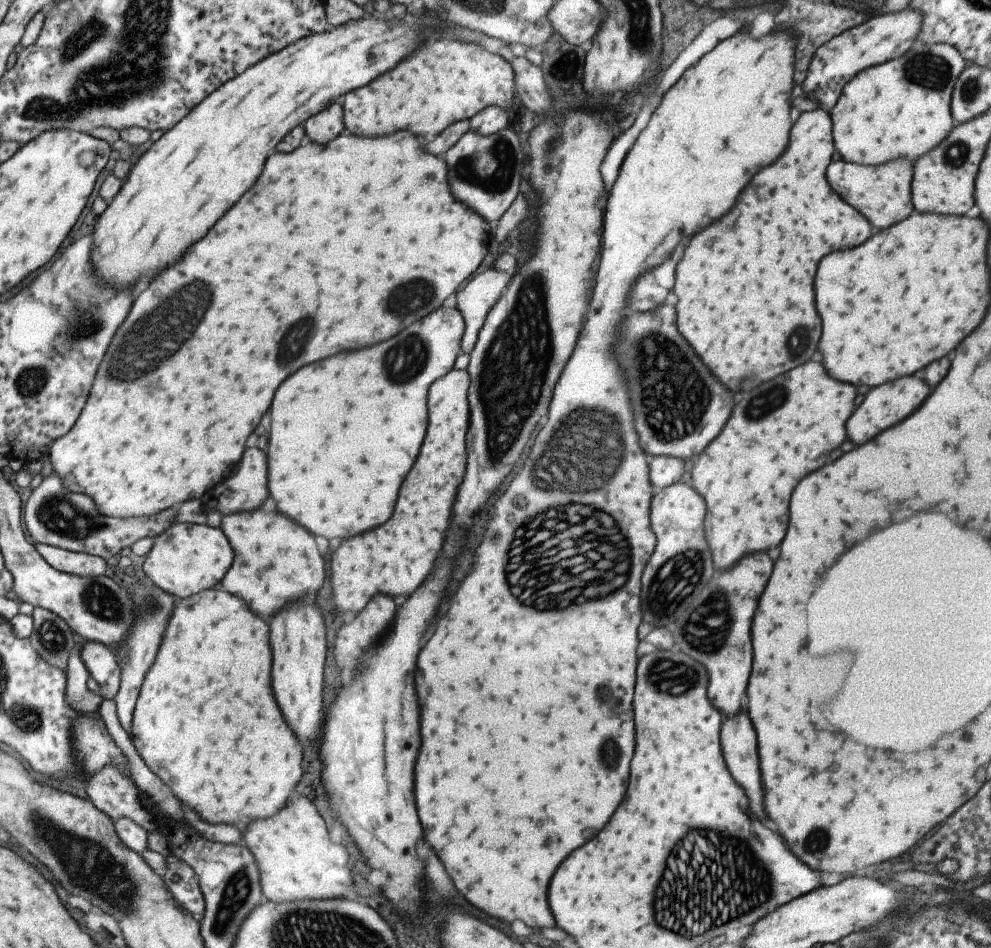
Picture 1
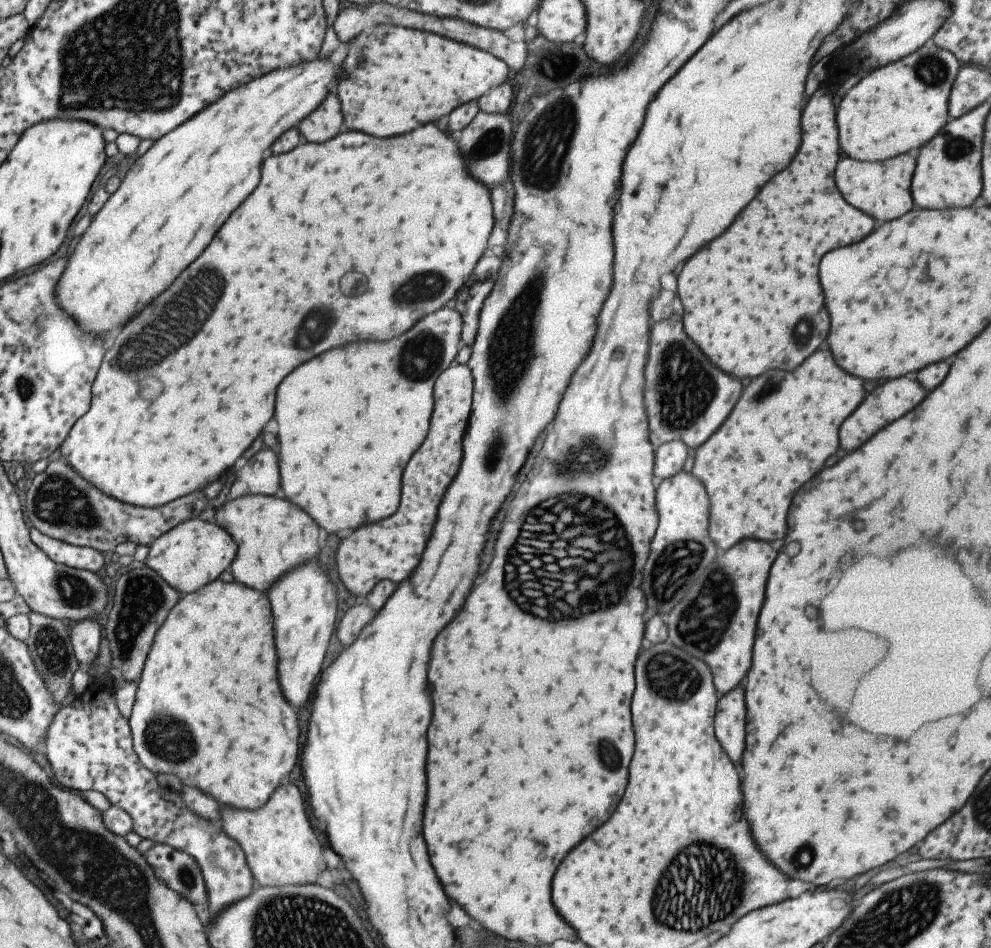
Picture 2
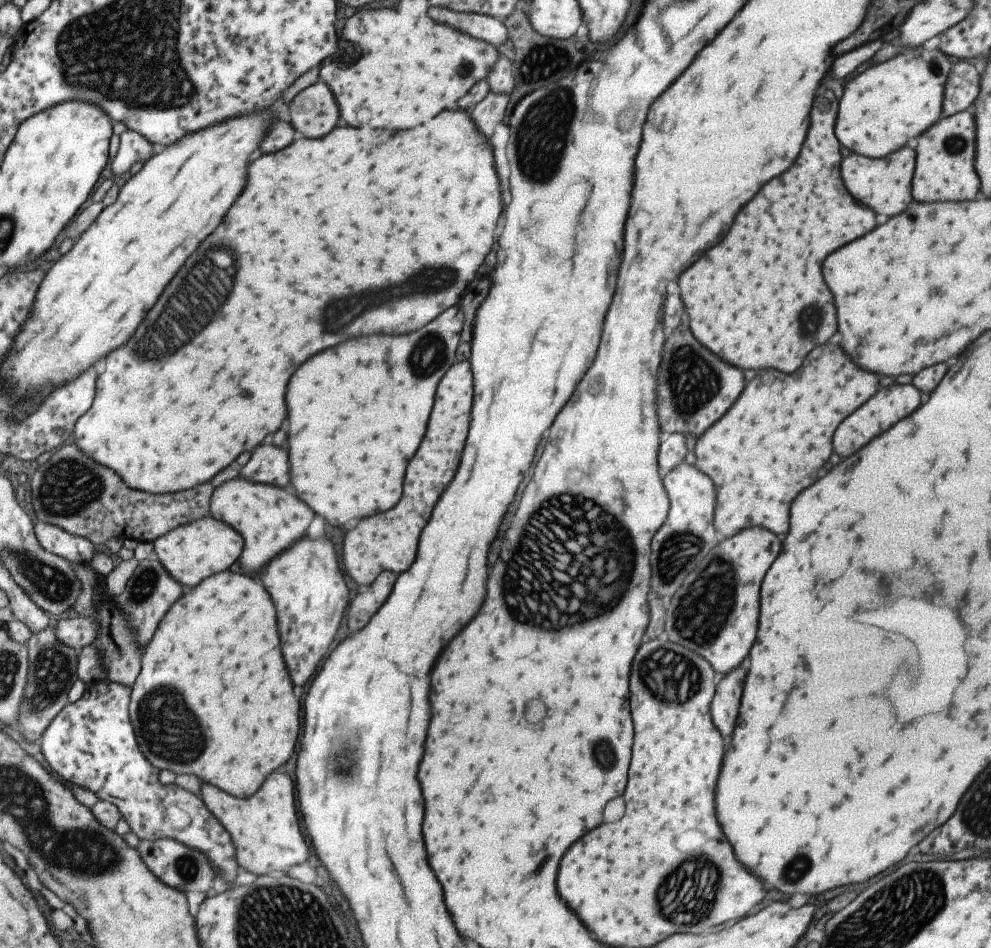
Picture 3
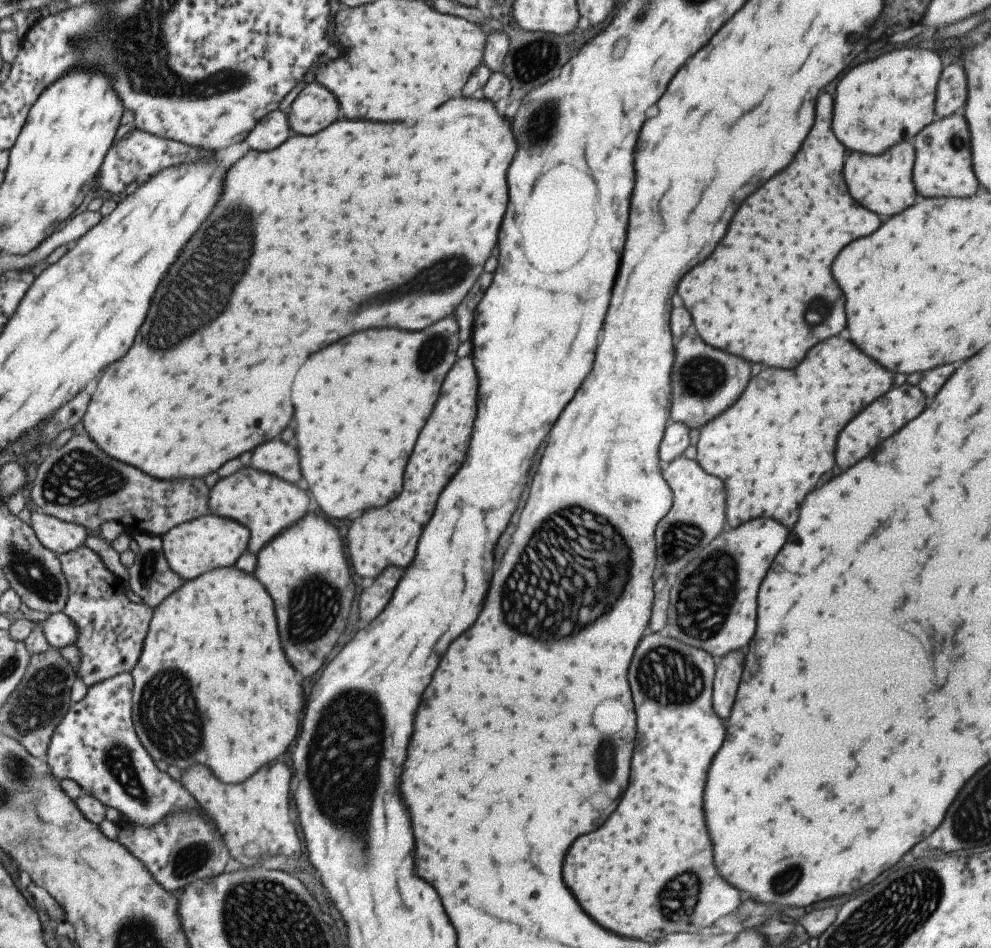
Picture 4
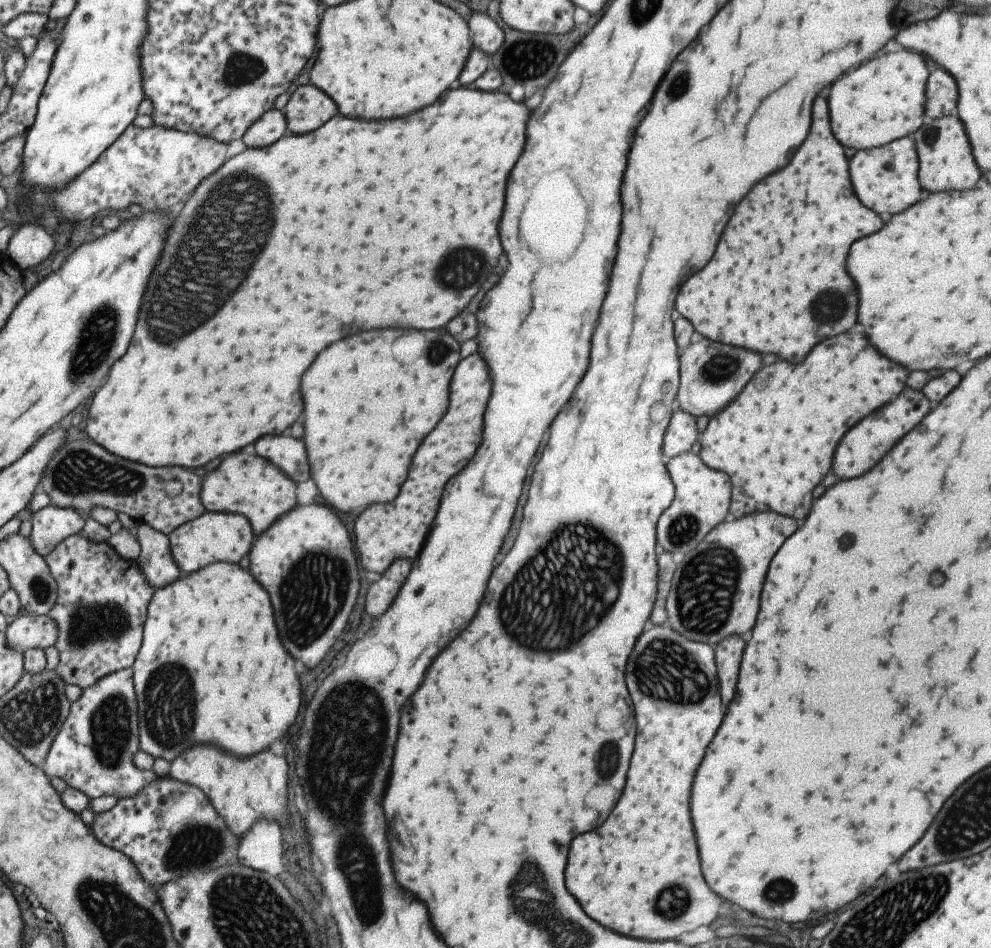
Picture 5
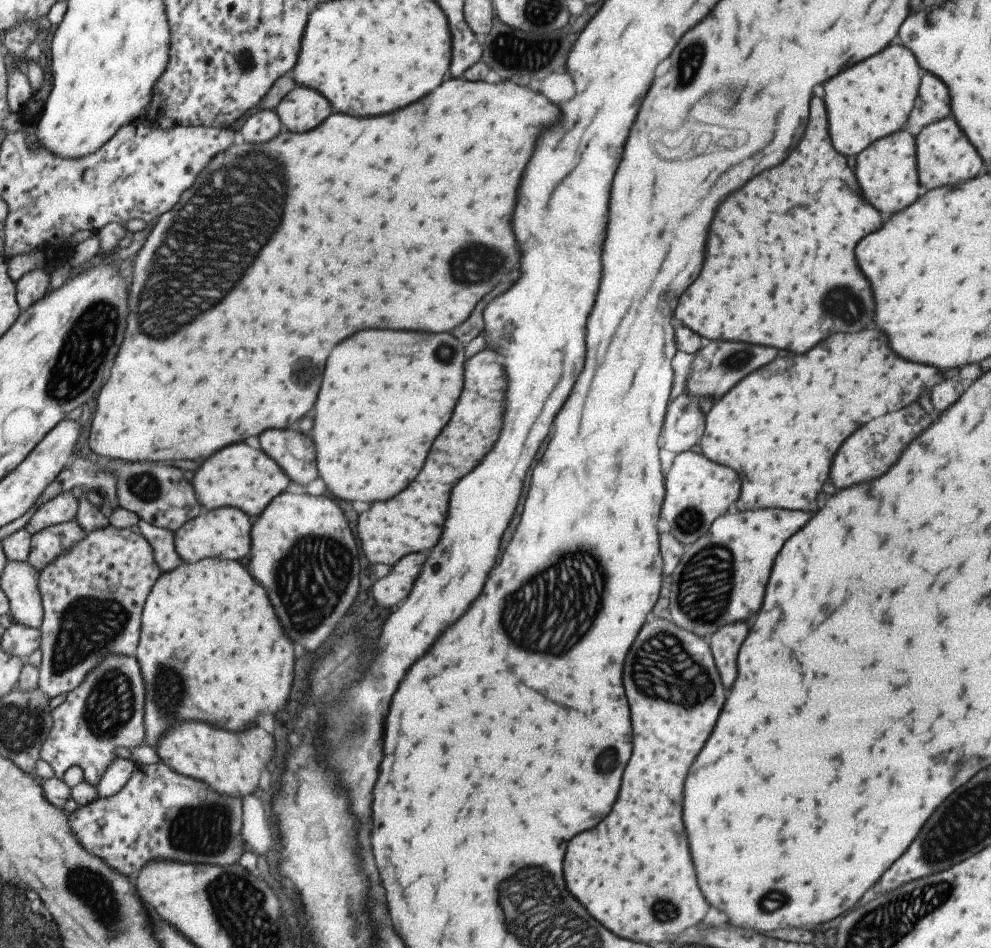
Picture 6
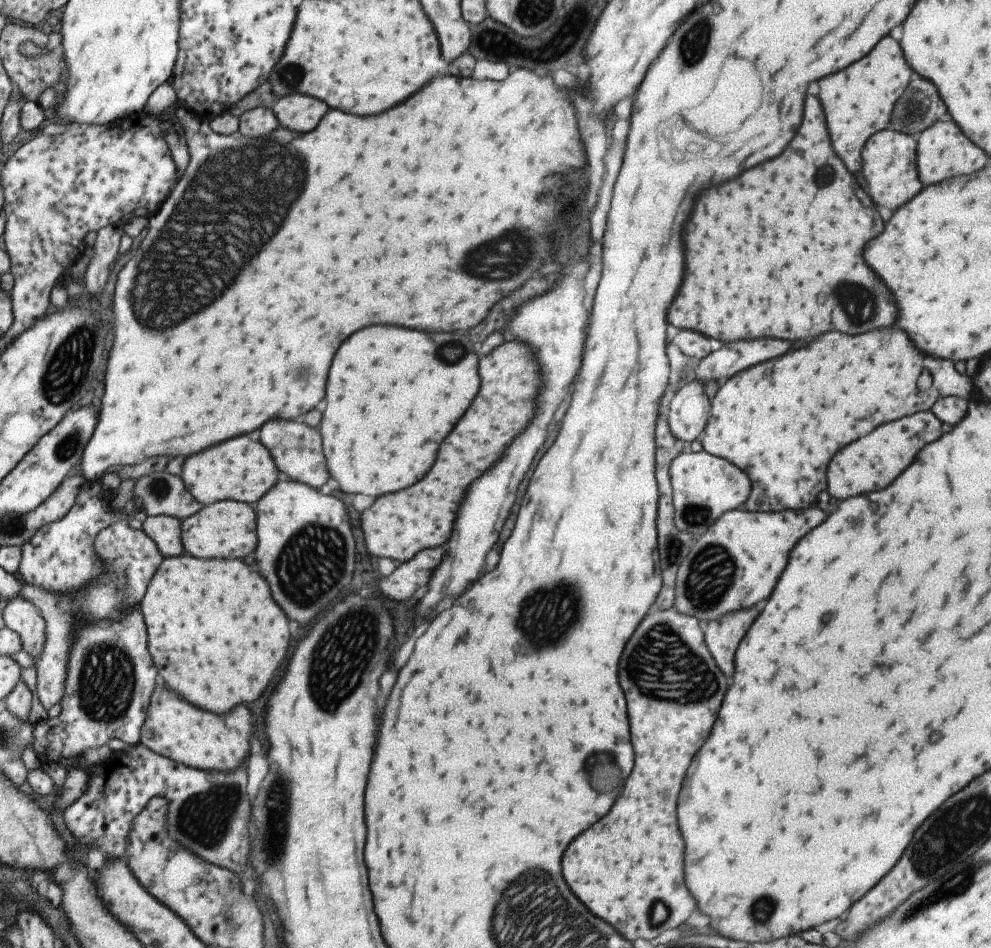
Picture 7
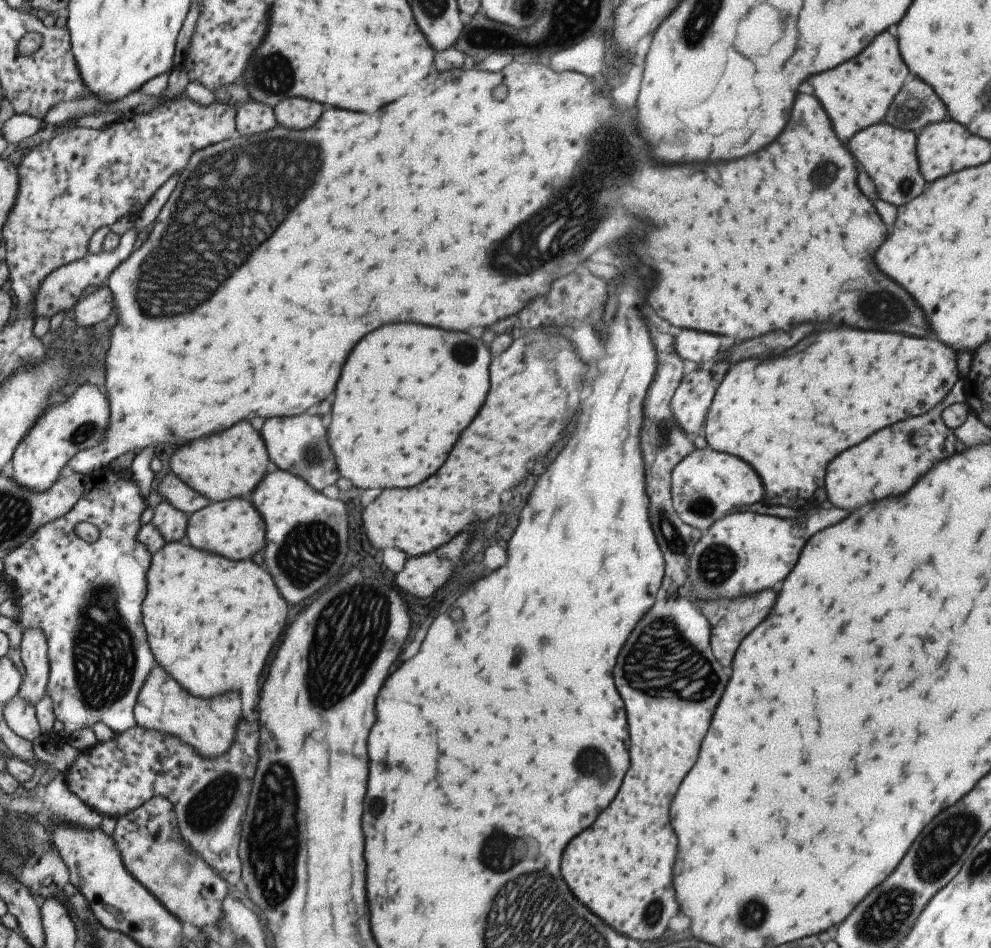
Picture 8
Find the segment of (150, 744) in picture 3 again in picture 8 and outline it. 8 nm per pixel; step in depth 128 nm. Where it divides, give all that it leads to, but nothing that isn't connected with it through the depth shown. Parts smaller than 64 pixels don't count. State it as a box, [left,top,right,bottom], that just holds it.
[140,540,287,698]

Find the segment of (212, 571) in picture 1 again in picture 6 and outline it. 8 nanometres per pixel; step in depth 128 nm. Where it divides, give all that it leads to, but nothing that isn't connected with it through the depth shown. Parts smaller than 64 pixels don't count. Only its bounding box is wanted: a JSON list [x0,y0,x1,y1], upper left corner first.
[173,506,252,564]

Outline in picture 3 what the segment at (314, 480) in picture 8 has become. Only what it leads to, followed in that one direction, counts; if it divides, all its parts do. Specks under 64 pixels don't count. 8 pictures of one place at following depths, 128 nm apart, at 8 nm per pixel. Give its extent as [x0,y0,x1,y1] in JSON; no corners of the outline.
[241,446,289,486]

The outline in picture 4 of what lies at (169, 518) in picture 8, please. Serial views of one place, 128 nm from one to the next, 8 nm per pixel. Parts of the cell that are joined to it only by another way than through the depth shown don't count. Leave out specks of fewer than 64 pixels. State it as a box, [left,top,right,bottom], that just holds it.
[127,533,183,612]

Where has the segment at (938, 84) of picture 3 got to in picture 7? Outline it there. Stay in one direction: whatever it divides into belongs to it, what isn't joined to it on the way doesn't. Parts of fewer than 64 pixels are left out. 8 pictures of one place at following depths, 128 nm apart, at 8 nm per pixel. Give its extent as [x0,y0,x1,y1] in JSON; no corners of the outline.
[817,36,911,174]

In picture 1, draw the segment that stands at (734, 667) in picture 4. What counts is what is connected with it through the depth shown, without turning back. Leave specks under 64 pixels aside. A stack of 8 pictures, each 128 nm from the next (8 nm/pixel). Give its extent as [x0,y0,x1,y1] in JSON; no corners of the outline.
[719,710,763,818]

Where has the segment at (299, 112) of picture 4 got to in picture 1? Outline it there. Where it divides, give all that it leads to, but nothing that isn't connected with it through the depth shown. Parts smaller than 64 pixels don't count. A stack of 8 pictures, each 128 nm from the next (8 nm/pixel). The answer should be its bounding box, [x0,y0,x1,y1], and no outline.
[303,104,343,144]

